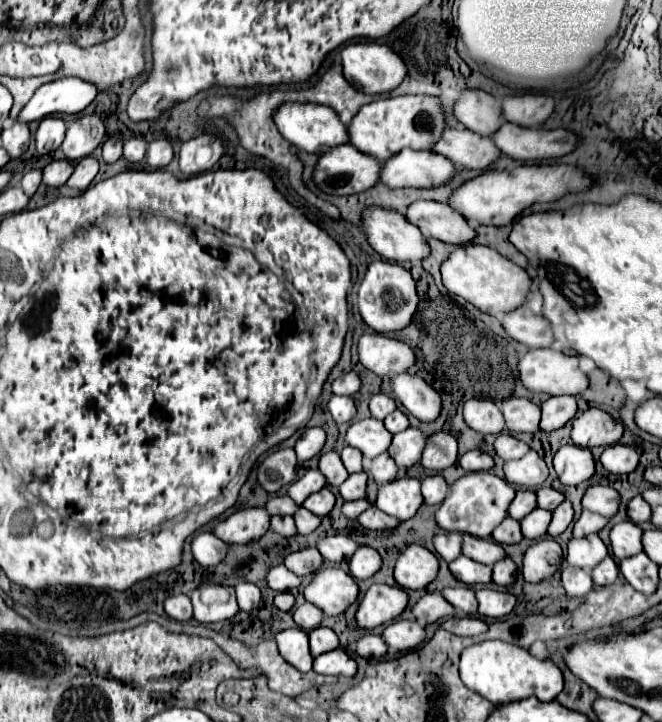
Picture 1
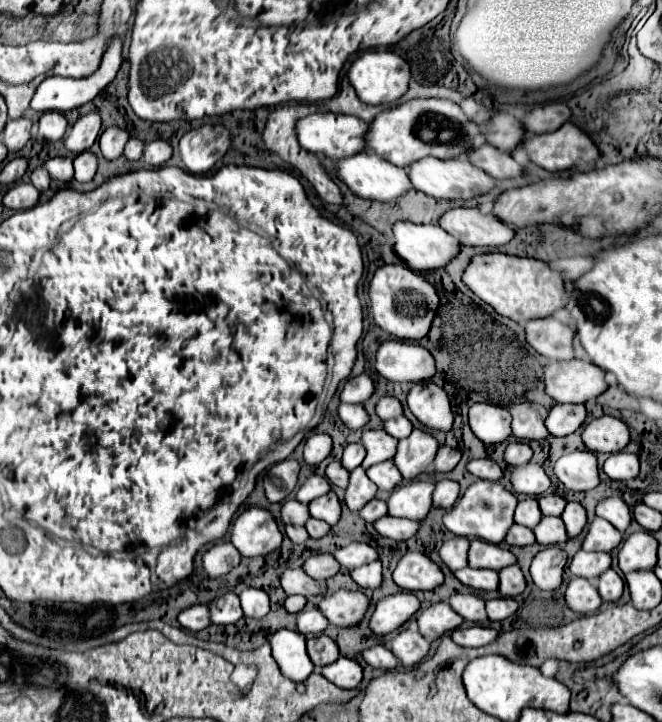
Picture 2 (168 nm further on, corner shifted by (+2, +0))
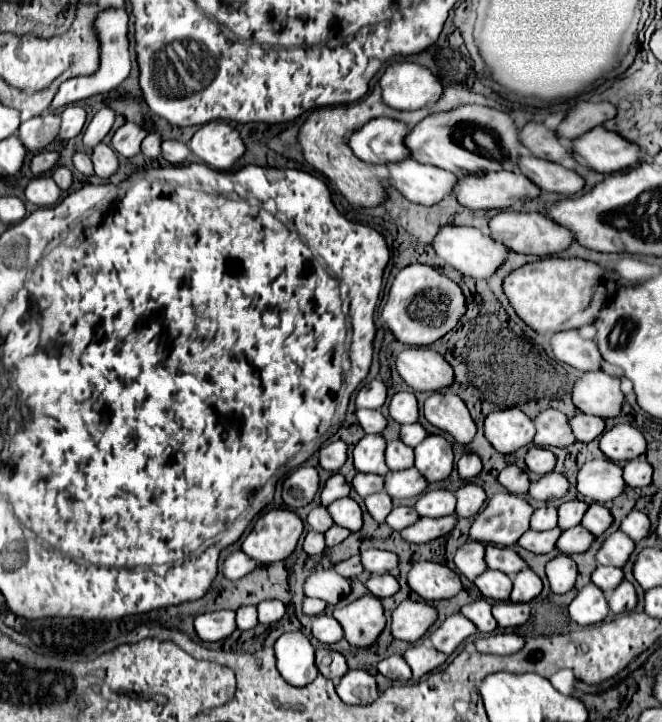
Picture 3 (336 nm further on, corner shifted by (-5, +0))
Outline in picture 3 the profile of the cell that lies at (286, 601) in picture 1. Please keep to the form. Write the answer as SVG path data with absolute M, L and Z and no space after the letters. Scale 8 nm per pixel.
M309 597L303 599L303 613L305 615L311 615L311 617L319 615L319 613L323 613L325 607L327 607L327 603L321 599L309 599Z

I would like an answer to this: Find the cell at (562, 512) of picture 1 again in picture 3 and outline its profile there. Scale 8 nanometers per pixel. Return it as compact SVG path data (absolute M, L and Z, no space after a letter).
M591 503L583 521L581 521L581 525L593 535L601 535L611 525L611 521L613 521L613 517L611 517L609 509L605 509L599 503Z

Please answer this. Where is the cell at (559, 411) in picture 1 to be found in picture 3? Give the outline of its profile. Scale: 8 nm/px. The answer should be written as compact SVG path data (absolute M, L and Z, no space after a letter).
M577 413L575 417L571 417L569 425L573 429L575 439L583 441L583 443L593 441L605 429L605 421L601 417L593 417L593 415L585 415L585 413Z

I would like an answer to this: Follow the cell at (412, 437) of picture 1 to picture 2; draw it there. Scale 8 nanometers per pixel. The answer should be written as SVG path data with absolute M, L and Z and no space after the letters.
M414 429L410 437L398 443L398 453L394 457L394 463L400 469L402 477L410 481L420 473L424 473L428 465L432 465L438 453L438 447L440 447L438 441L430 433Z

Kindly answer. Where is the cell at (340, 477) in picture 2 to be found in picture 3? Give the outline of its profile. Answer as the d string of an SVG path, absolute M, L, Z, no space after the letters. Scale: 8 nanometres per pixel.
M355 473L355 477L353 477L353 489L361 497L367 497L371 493L383 491L383 477L381 475L373 475L373 473Z

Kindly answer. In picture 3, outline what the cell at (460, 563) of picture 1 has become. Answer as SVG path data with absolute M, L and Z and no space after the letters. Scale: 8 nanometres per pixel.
M483 571L475 581L473 581L479 591L489 597L489 599L497 599L497 601L505 601L509 599L511 593L511 579L501 573L501 571Z

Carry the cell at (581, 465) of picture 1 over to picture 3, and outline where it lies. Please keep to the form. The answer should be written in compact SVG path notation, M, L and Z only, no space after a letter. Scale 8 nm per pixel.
M609 459L585 461L577 473L577 491L597 503L605 503L621 495L625 481L621 467Z

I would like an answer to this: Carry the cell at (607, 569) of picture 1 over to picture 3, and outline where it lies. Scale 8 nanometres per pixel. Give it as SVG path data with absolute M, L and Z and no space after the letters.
M623 579L611 593L609 593L609 609L613 613L623 613L623 611L631 611L637 603L637 595L635 595L635 587Z

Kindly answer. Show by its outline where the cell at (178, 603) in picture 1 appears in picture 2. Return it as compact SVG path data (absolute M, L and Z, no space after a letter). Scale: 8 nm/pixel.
M192 605L178 615L178 621L188 631L202 631L212 625L208 605Z

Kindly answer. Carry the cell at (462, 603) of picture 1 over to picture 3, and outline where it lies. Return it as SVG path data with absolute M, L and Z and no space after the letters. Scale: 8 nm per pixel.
M485 599L473 601L461 609L461 613L471 619L481 633L493 633L497 629L497 621L491 615L491 603Z

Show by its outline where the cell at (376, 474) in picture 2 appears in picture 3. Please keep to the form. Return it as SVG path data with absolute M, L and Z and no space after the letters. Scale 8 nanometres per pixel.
M409 467L405 471L387 471L383 477L385 477L385 491L393 499L417 497L427 487L427 481L415 467Z

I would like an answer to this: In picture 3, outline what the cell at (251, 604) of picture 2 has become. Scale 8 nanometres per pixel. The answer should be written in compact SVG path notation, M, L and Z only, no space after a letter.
M267 599L267 601L261 601L257 605L257 613L259 613L259 623L271 625L271 623L279 621L285 615L285 605L281 601Z

